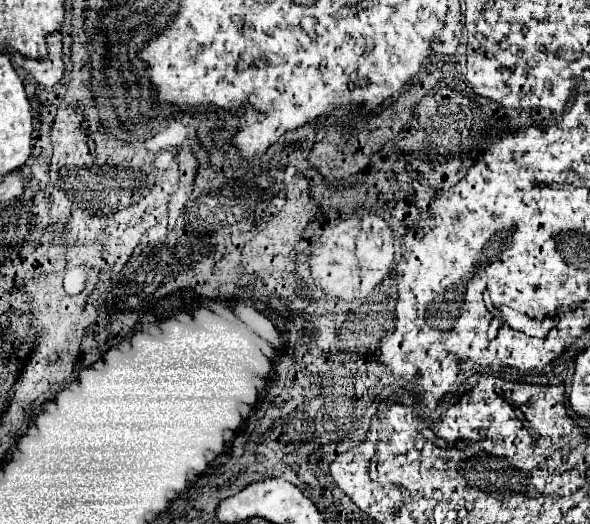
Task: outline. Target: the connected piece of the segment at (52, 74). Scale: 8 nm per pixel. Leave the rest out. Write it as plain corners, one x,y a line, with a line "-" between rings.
49,35
47,39
49,47
49,59
23,59
23,67
27,73
31,73
41,85
53,87
55,83
61,81
65,73
65,63
63,63
63,39
61,35

